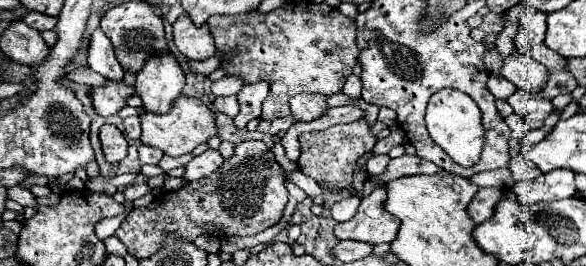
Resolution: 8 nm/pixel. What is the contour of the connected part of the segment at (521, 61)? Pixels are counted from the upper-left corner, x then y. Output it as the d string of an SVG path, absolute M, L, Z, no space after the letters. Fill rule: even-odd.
M516 50L510 56L506 56L500 68L500 74L508 78L516 88L528 90L528 92L542 90L546 84L546 76L548 76L542 64L538 64L536 60L530 60L528 56Z

